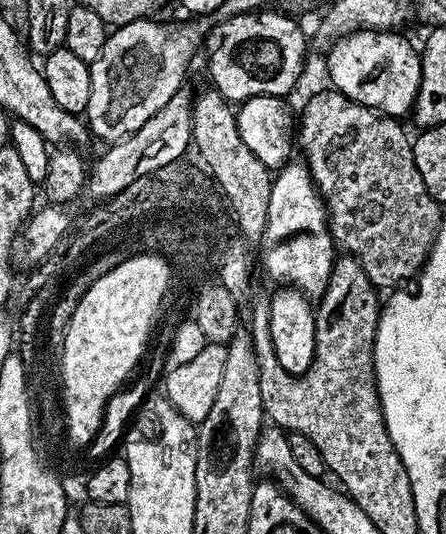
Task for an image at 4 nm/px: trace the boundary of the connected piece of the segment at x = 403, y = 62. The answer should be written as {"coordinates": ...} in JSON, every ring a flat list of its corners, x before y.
{"coordinates":[[356,30,338,38,328,50,332,89,390,118,401,120,412,111,421,88,421,55,401,32]]}

